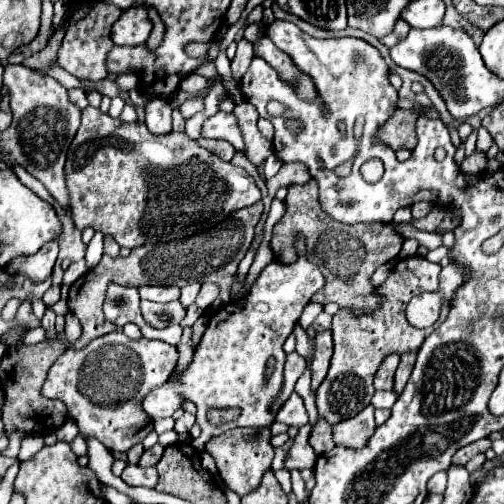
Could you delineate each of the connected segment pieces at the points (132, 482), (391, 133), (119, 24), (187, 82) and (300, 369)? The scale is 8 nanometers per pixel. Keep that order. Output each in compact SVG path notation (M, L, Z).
M126 465L126 469L122 471L122 481L130 487L156 487L158 471L156 467Z
M397 109L384 125L380 125L376 141L388 145L392 151L402 148L412 151L417 144L415 133L417 115L416 111Z
M132 7L122 11L120 19L112 27L112 41L114 45L122 47L136 47L146 43L152 31L152 21L144 7Z
M188 75L188 79L184 79L184 83L180 83L180 89L186 91L186 93L196 93L196 95L200 95L206 85L208 85L208 79L206 79L206 77Z
M294 351L294 353L290 353L288 357L286 357L286 369L284 369L284 391L280 393L280 397L278 397L278 401L276 401L276 405L274 405L274 411L278 411L280 409L280 405L290 397L290 393L294 391L294 383L300 379L300 375L304 373L304 369L306 369L306 361Z

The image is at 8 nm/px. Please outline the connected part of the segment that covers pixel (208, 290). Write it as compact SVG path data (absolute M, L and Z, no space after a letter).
M204 285L200 289L198 297L196 297L196 305L200 309L208 309L214 303L214 299L218 297L218 293L220 293L220 287L216 287L216 285Z

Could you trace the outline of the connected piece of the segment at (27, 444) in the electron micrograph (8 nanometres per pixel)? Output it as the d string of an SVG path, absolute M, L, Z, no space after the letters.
M30 435L30 437L24 437L18 459L20 459L20 461L32 459L32 457L34 457L34 455L42 449L42 447L44 447L44 439L42 439L40 435Z

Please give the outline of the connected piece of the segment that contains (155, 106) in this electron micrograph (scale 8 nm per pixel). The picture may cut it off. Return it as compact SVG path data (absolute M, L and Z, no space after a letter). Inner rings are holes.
M148 99L146 103L146 127L154 135L166 135L172 131L172 107L164 99Z

